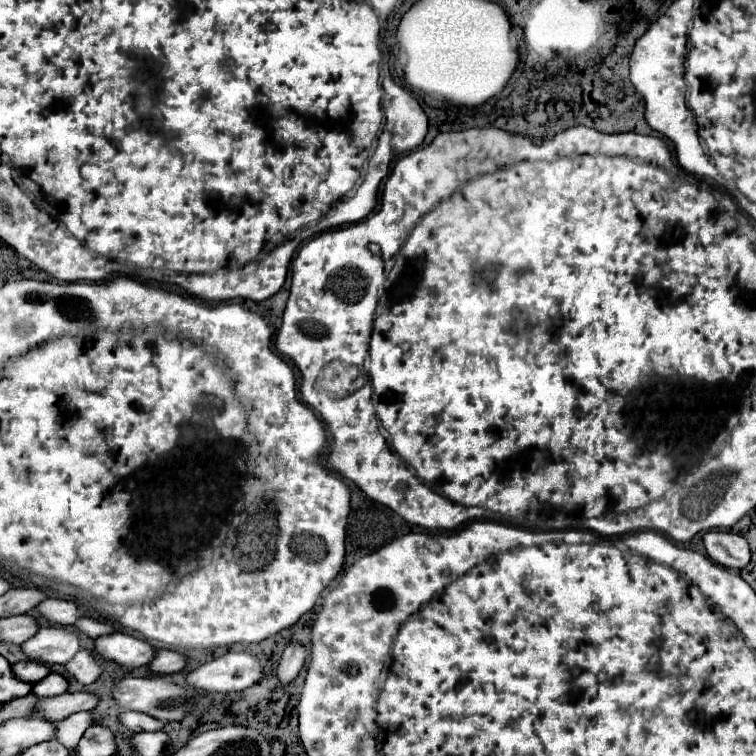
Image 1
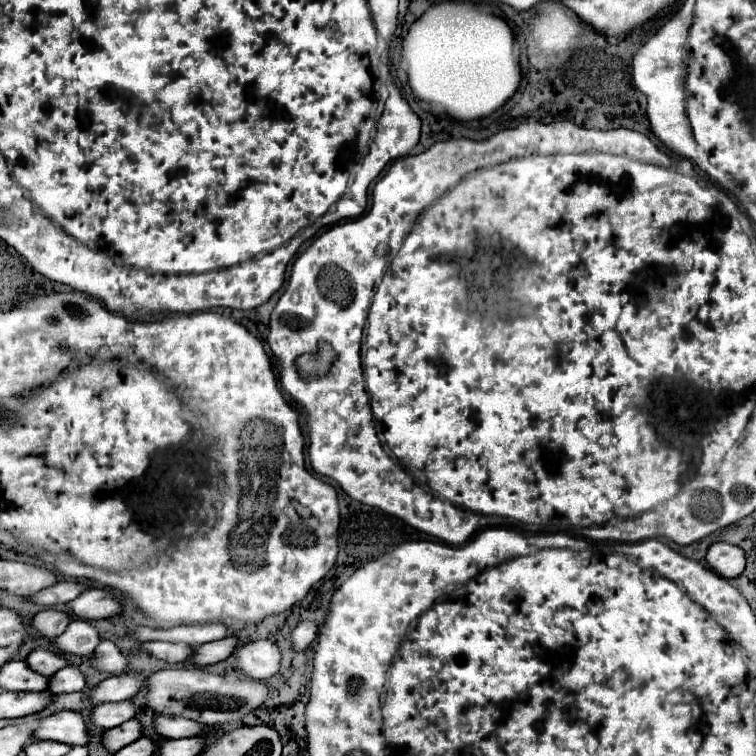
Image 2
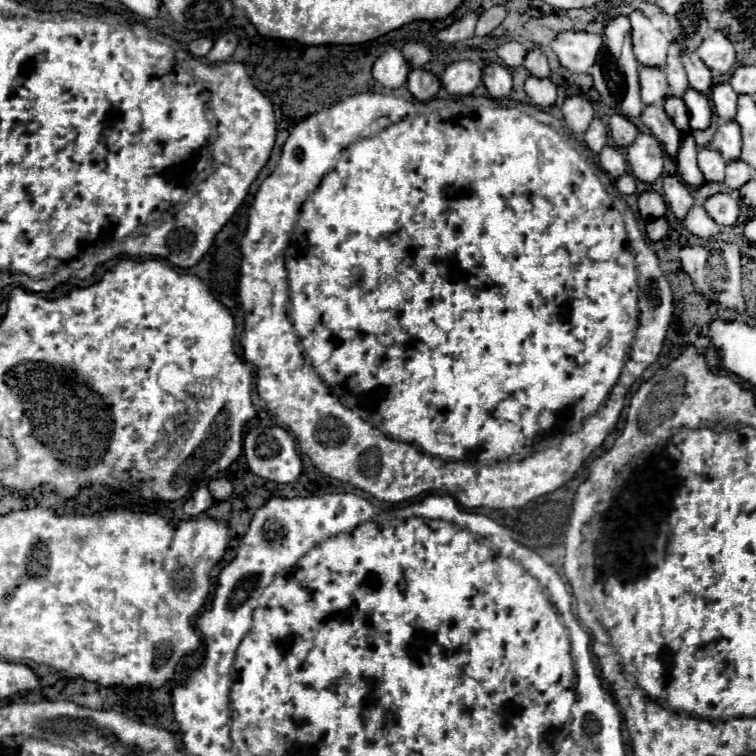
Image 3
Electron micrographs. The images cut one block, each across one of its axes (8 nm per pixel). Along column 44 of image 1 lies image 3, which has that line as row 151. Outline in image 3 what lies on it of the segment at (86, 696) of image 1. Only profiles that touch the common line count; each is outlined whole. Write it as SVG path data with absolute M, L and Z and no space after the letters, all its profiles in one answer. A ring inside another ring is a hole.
M700 148L698 150L698 166L700 166L706 180L710 180L710 182L722 182L724 180L726 162L724 162L722 154L718 154L718 150Z

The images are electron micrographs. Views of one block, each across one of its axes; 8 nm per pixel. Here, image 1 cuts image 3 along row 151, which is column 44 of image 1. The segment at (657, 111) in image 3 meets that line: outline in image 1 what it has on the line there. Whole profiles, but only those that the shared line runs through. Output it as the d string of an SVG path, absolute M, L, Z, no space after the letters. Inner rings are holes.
M30 660L14 664L12 670L14 670L16 678L20 678L24 682L30 682L30 684L36 684L36 682L44 680L50 674L50 668L46 664L38 664L38 662L30 662Z

